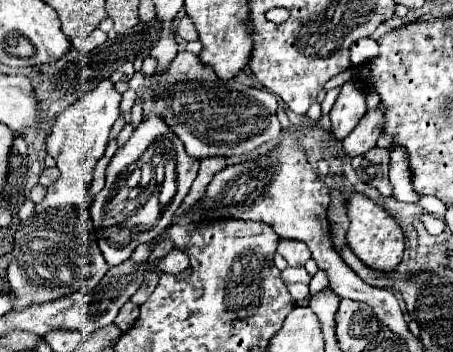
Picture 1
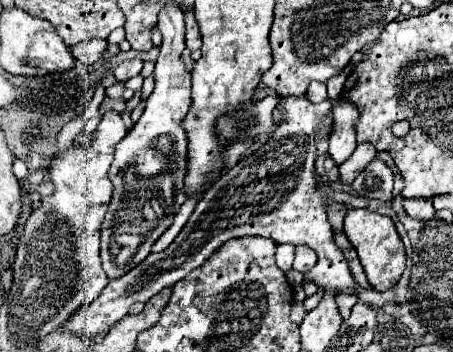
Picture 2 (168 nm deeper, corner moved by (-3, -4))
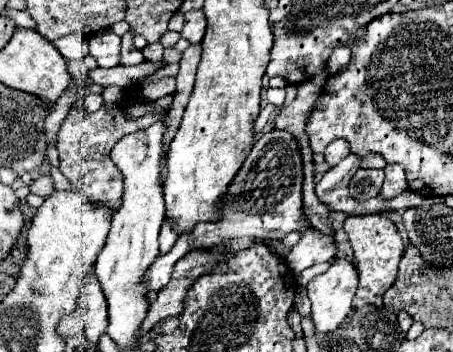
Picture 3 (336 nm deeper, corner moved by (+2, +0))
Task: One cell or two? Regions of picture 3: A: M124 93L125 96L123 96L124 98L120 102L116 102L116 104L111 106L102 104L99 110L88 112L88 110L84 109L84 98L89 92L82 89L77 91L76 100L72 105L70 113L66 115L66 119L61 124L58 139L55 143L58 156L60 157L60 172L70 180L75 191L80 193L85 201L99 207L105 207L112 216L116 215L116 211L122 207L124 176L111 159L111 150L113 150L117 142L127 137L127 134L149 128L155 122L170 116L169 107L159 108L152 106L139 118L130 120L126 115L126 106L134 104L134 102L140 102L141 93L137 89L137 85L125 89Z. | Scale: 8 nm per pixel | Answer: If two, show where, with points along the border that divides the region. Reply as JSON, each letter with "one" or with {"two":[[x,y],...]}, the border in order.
{"A":"one"}

